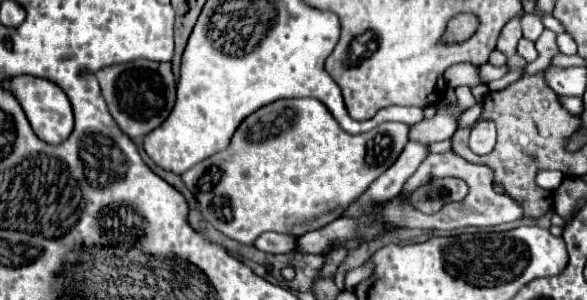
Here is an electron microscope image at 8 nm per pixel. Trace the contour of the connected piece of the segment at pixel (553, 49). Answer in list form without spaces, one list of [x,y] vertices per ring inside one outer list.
[[[543,31],[543,35],[537,39],[535,43],[537,51],[539,51],[539,57],[527,64],[524,69],[524,76],[533,75],[539,71],[545,70],[551,65],[551,59],[555,55],[559,55],[559,47],[557,47],[557,35],[553,31]]]

